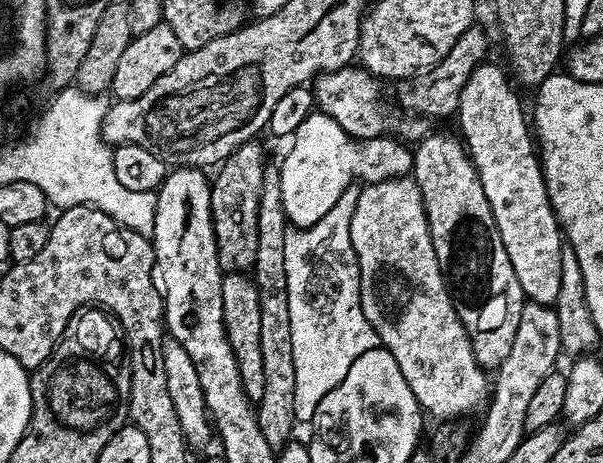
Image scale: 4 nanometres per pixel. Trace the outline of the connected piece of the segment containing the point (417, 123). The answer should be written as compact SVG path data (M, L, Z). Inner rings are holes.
M348 66L332 72L324 72L316 76L313 81L318 111L337 121L354 139L364 141L384 134L394 134L404 141L418 142L428 135L428 121L418 114L394 112L383 97L382 86L384 87L380 77L373 75L362 66Z

